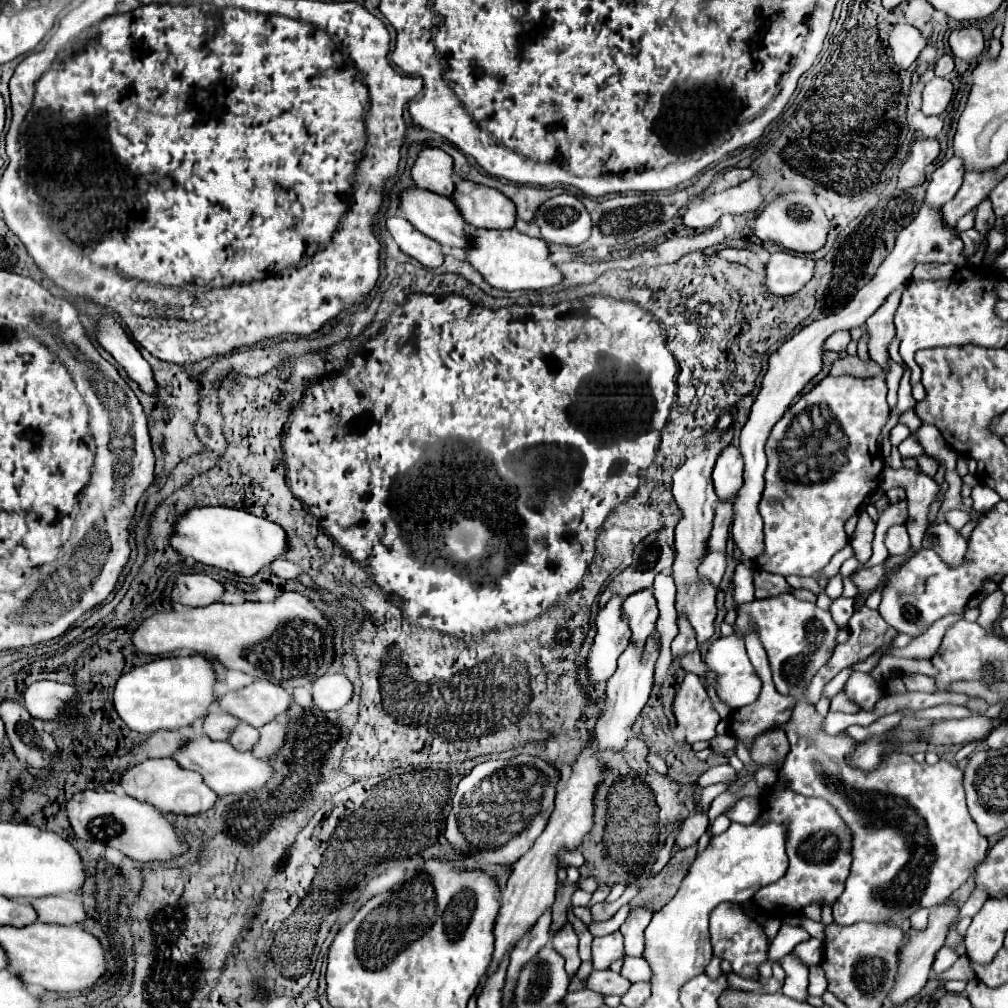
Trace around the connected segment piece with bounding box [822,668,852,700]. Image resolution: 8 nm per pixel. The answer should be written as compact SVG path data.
M848 668L848 670L842 670L838 676L834 676L826 686L824 686L824 690L822 690L822 696L824 698L832 698L832 696L836 696L840 690L842 690L842 686L844 686L844 682L846 682L846 678L850 676L850 672L852 672L852 668Z

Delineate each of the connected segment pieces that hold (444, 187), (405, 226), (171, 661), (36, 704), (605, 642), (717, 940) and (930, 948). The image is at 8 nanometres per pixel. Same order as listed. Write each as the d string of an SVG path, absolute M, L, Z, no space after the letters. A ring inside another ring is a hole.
M424 148L412 166L412 180L418 188L450 196L454 190L452 182L452 158L440 148Z
M390 216L386 220L386 230L398 244L398 248L418 260L426 268L438 268L444 262L444 254L440 252L440 244L418 232L408 220L402 216Z
M200 654L194 656L170 656L170 658L156 658L144 666L138 666L130 670L128 674L122 674L114 688L114 708L118 716L124 720L124 724L130 730L136 730L140 734L150 734L156 730L178 730L184 726L190 726L196 718L204 718L210 704L214 702L214 670L212 662L206 660Z
M38 680L24 692L26 710L40 720L52 720L68 704L76 702L76 688L52 680Z
M612 598L596 618L598 634L588 660L592 682L606 682L614 674L618 656L624 652L632 636L628 630L628 618L622 616L622 602L622 598Z
M724 902L710 914L710 942L714 956L728 960L732 964L732 970L742 978L756 978L760 976L758 966L768 960L768 948L770 938L764 934L762 926L752 920L740 904Z
M942 904L938 908L934 908L930 912L930 924L924 932L914 932L910 930L910 942L900 950L900 970L898 970L898 978L896 978L896 984L888 996L888 1000L898 1006L898 1004L904 1004L908 998L916 996L926 980L928 980L928 974L932 970L932 962L934 962L934 954L938 952L938 948L944 946L944 940L946 940L946 932L948 932L948 926L956 920L958 916L958 908L954 904Z

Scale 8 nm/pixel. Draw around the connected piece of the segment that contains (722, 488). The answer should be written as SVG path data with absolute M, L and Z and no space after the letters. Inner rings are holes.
M728 444L718 454L718 460L716 460L714 472L712 472L714 488L716 488L716 494L720 496L720 500L728 500L732 494L736 494L740 490L742 470L744 470L744 462L742 462L740 450L734 444Z

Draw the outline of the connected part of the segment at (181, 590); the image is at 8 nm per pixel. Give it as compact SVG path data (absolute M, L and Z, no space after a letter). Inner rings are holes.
M180 574L174 580L170 600L184 606L208 606L220 602L224 586L208 574Z

